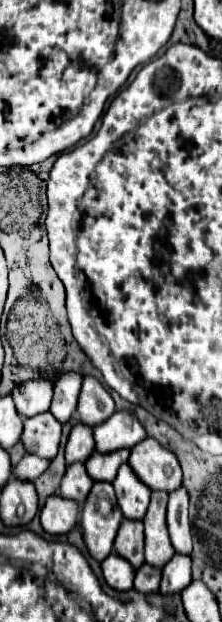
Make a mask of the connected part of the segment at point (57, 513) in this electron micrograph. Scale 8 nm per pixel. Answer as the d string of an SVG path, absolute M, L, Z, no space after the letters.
M51 495L41 511L41 525L51 535L61 535L73 529L79 515L79 505L75 501L67 501L65 497Z

